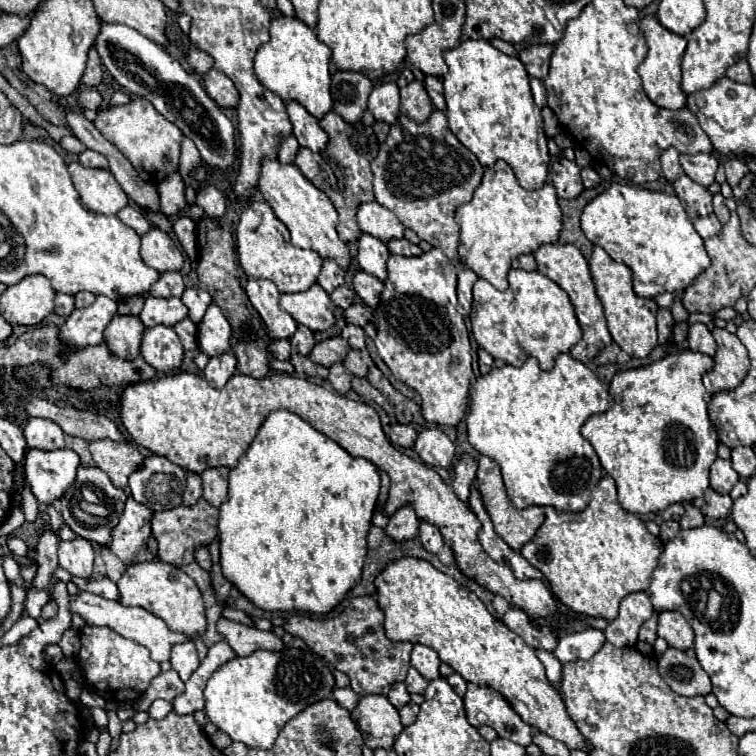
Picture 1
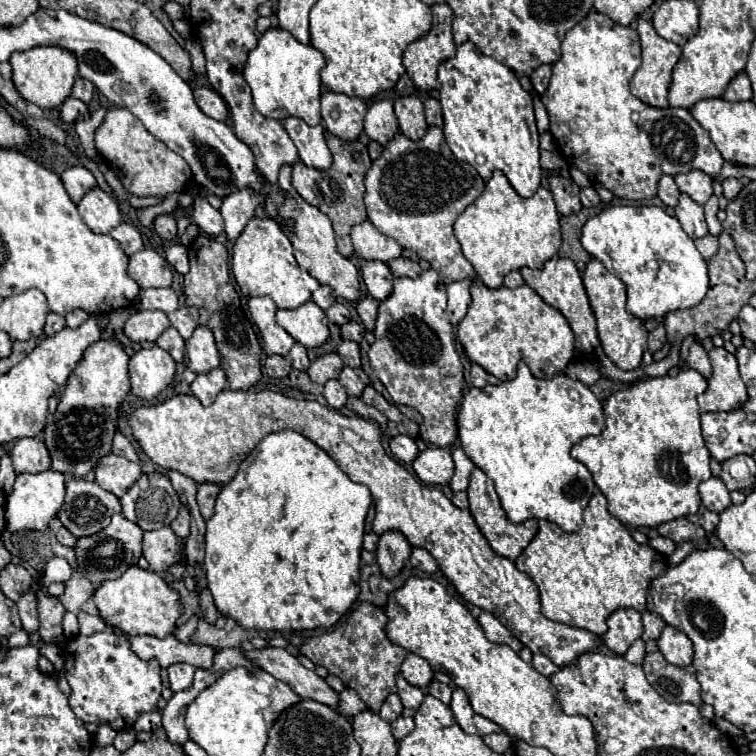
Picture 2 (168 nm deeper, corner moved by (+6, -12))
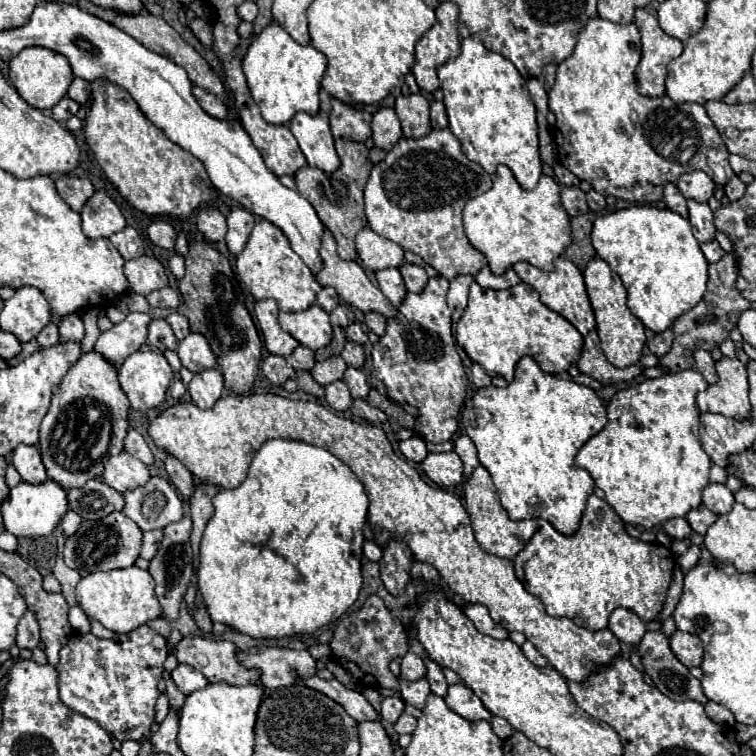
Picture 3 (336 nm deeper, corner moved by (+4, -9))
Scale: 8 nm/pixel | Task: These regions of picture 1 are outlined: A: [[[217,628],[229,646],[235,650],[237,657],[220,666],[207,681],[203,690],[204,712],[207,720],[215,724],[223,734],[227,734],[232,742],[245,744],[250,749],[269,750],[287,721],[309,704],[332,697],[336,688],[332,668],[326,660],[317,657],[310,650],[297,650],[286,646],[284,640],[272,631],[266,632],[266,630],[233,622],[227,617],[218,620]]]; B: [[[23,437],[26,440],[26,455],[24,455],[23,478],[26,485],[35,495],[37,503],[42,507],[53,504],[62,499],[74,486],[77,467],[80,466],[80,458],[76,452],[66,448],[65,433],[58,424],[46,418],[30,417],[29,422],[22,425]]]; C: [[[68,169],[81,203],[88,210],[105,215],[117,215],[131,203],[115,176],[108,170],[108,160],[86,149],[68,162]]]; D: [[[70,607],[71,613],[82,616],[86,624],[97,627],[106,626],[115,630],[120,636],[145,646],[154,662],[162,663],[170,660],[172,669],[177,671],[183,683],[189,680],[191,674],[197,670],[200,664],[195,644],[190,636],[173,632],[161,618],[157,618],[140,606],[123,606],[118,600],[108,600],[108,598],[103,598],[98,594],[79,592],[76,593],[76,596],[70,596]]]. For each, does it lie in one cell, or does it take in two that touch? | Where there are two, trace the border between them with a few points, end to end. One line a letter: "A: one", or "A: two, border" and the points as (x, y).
A: two, border (287, 646), (279, 651), (256, 649), (248, 655), (237, 656)
B: two, border (64, 447), (52, 450), (32, 447), (26, 451)
C: two, border (74, 160), (85, 167), (107, 169)
D: two, border (190, 639), (177, 643), (170, 651), (170, 659)

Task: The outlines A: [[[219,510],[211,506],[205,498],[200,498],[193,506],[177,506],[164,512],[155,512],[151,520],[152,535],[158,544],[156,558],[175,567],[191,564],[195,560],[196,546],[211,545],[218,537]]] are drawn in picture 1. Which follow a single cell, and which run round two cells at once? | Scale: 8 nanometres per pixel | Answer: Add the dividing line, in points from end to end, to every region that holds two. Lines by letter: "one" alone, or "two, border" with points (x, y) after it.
A: one

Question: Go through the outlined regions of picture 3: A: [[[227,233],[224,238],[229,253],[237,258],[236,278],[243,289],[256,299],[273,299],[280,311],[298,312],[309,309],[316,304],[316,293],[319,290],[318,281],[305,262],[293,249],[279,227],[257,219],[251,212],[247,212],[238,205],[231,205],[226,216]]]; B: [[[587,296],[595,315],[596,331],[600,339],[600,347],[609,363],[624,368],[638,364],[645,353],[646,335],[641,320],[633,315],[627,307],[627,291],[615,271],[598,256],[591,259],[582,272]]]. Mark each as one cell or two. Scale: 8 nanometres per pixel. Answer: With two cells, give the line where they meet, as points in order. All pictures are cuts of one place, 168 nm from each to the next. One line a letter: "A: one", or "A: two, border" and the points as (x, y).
A: two, border (257, 219), (242, 251), (235, 255)
B: one

